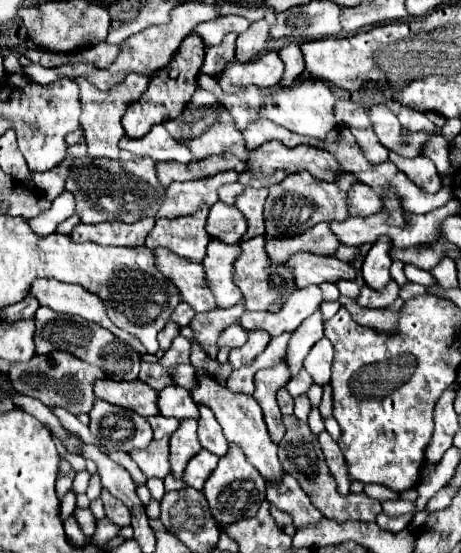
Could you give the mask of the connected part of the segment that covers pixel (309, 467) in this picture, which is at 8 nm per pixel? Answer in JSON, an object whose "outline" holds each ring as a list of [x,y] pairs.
{"outline":[[[284,416],[284,424],[286,424],[286,436],[284,440],[278,444],[278,456],[282,462],[282,468],[292,474],[298,482],[300,488],[310,496],[312,504],[326,516],[338,522],[346,522],[346,520],[360,520],[360,522],[374,522],[376,516],[382,512],[382,506],[378,500],[368,498],[364,492],[362,494],[350,494],[350,496],[340,496],[336,492],[336,482],[324,462],[324,454],[320,450],[318,438],[310,432],[306,422],[300,422],[296,416]]]}

